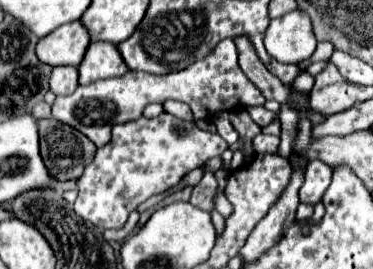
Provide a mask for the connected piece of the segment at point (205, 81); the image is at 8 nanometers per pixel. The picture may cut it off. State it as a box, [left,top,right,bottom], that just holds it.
[53,40,265,146]

